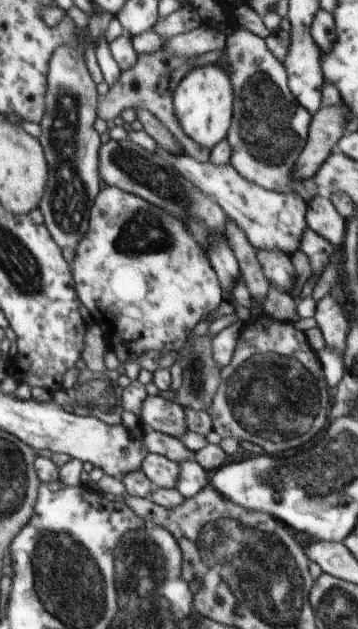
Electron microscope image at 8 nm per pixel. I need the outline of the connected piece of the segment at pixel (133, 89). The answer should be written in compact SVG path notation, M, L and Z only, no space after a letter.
M164 48L158 51L142 54L137 56L136 63L127 70L121 70L120 77L109 87L108 93L104 96L102 103L98 106L98 117L107 121L121 115L122 110L131 108L136 111L138 108L148 110L154 114L172 133L173 136L183 146L183 151L186 155L201 162L208 162L211 156L211 150L202 148L200 144L196 144L191 140L182 129L173 106L174 90L182 81L182 78L195 65L192 61L196 60L196 56L184 57L177 56L167 52Z

